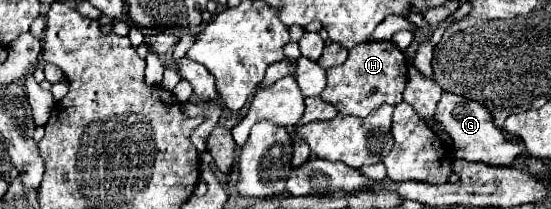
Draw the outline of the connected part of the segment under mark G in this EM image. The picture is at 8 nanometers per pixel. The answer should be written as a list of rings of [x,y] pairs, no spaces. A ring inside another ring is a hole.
[[[443,93],[441,101],[437,103],[435,117],[437,117],[437,121],[441,121],[441,127],[453,139],[453,143],[455,143],[453,153],[459,159],[477,161],[477,163],[485,163],[485,165],[493,165],[493,167],[509,167],[517,157],[523,155],[525,147],[523,147],[521,137],[509,139],[509,135],[505,131],[495,127],[491,111],[487,107],[483,107],[481,103],[469,101],[455,93]]]

